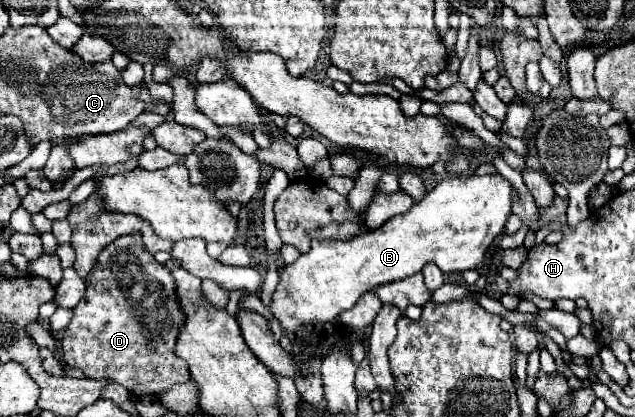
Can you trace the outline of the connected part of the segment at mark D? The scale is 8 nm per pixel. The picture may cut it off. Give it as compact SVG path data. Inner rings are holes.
M126 235L112 241L100 255L86 277L86 291L80 303L72 309L72 319L64 329L62 351L64 361L70 367L78 367L90 379L110 379L124 385L130 393L142 395L160 395L166 389L188 383L190 373L188 365L174 355L176 339L180 327L186 323L186 313L180 307L172 271L158 263L142 245L138 235Z

